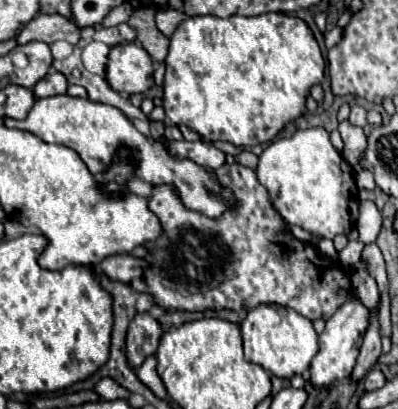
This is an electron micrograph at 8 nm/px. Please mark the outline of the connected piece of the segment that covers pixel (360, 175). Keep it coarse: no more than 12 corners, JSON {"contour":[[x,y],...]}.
{"contour":[[361,168],[357,172],[359,188],[375,188],[373,174]]}

